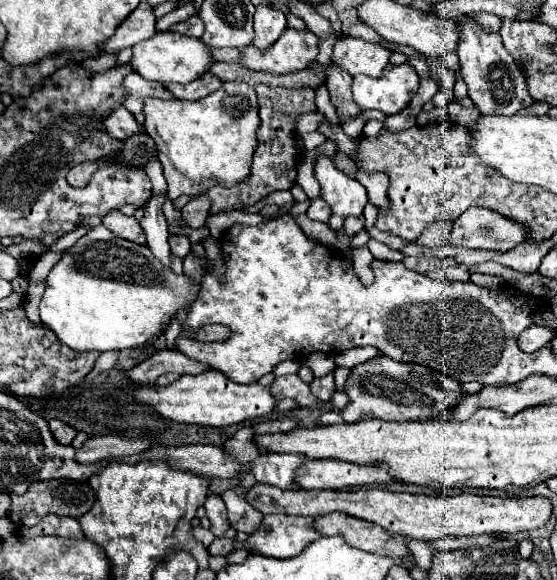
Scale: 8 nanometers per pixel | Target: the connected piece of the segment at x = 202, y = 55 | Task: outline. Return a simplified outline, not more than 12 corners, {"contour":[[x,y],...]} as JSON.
{"contour":[[155,33],[131,67],[159,83],[189,83],[213,63],[201,39]]}

